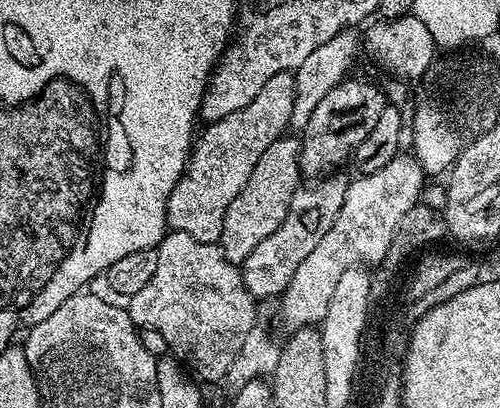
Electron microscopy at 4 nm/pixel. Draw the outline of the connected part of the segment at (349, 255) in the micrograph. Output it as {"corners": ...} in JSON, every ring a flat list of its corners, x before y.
{"corners":[[408,152,396,154,394,160,378,168,378,172,362,174,349,181,342,208,334,224,330,224,330,232,326,232,326,236,318,240,314,252,310,252,310,256,306,256,306,260,298,264,294,280,290,280,279,299,280,318,290,326,288,328,315,327,323,322,326,308,330,308,334,288,338,288,342,274,355,266,369,264,368,262,382,262,400,219,420,202,420,192,425,182,424,169]]}

